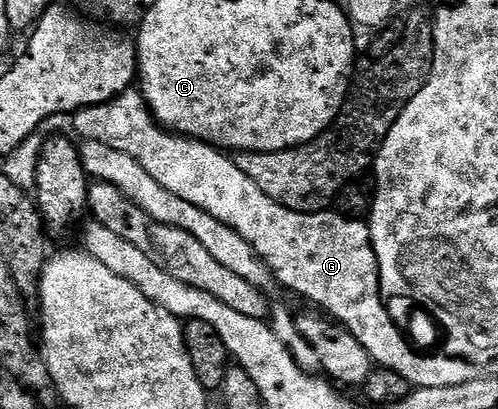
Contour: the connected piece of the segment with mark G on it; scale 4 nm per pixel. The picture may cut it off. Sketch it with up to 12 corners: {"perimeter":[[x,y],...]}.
{"perimeter":[[141,91],[79,108],[82,140],[136,158],[236,230],[411,389],[479,365],[418,360],[386,309],[369,225],[288,211]]}

